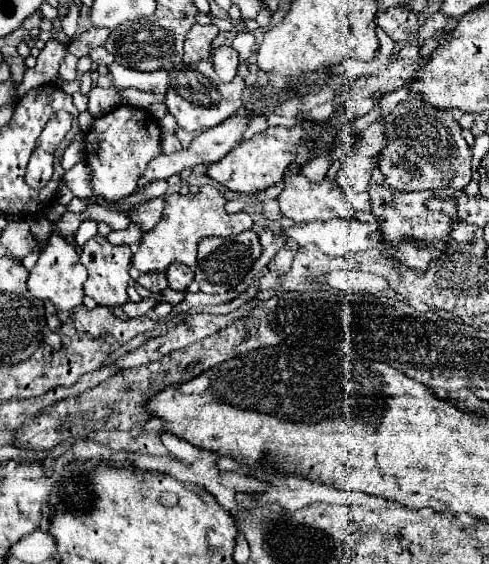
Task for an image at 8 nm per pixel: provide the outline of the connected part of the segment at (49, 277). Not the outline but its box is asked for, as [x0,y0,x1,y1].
[27,234,87,310]

